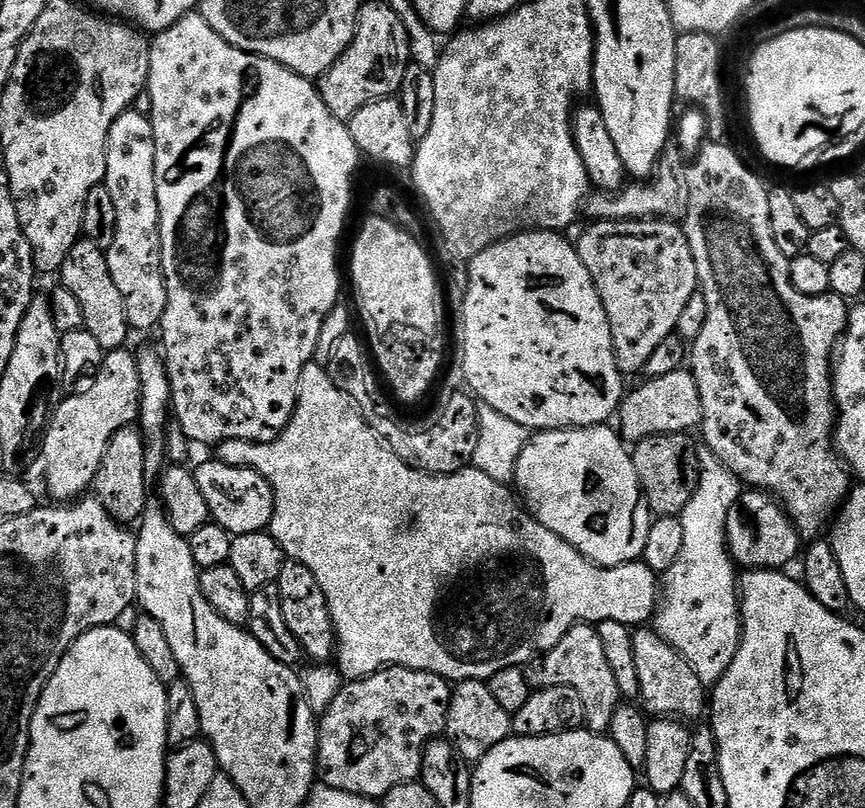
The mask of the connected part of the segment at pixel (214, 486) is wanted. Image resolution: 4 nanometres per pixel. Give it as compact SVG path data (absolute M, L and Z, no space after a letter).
M212 458L194 468L198 490L206 498L208 515L231 536L254 534L265 531L271 525L274 514L274 490L262 474L252 468L239 468L223 464L219 458Z

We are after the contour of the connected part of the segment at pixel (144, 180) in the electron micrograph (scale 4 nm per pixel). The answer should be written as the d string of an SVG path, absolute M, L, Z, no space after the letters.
M129 110L124 112L118 118L118 122L114 122L114 126L110 126L110 138L106 146L106 174L104 175L103 187L110 190L110 199L114 202L114 211L118 214L118 227L114 229L114 242L106 250L108 253L108 265L110 266L110 275L114 278L114 286L118 286L118 291L122 293L122 306L124 313L128 319L129 329L140 332L148 332L159 325L160 319L166 314L166 282L164 281L164 271L162 270L162 254L160 253L160 215L158 214L158 194L154 186L154 126L152 125L151 115L144 116L137 110Z

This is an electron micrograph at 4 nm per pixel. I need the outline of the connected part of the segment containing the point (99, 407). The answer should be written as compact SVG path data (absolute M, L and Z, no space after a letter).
M127 347L116 348L107 353L95 380L83 390L73 391L64 401L55 405L42 437L42 460L44 456L44 476L48 479L48 492L56 502L75 502L93 487L98 466L102 466L102 454L110 438L123 428L135 425L140 418L140 383L138 382L138 362Z

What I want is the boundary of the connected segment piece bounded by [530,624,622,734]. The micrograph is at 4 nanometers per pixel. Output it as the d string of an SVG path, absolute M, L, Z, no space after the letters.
M573 624L572 629L562 638L562 642L550 649L543 660L544 665L536 673L531 673L531 683L536 686L565 684L578 690L587 727L597 734L607 733L610 718L621 704L622 697L618 682L614 682L614 672L606 662L606 652L602 650L602 642L595 627L591 624Z

